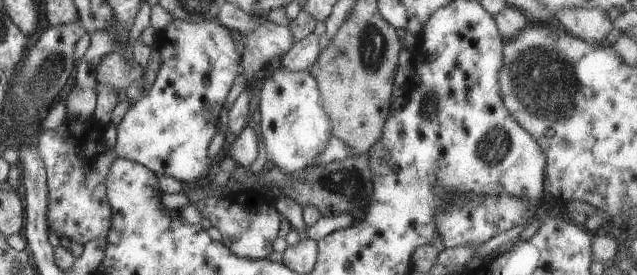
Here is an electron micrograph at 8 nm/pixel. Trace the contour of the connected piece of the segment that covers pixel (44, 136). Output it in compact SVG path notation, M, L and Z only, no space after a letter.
M92 114L89 118L69 117L56 128L39 130L36 147L46 170L46 187L48 199L46 202L46 225L48 232L55 232L59 238L64 236L69 241L83 246L91 238L104 238L110 229L111 209L106 197L106 177L112 162L115 160L112 148L107 148L103 141L102 125L95 121Z

